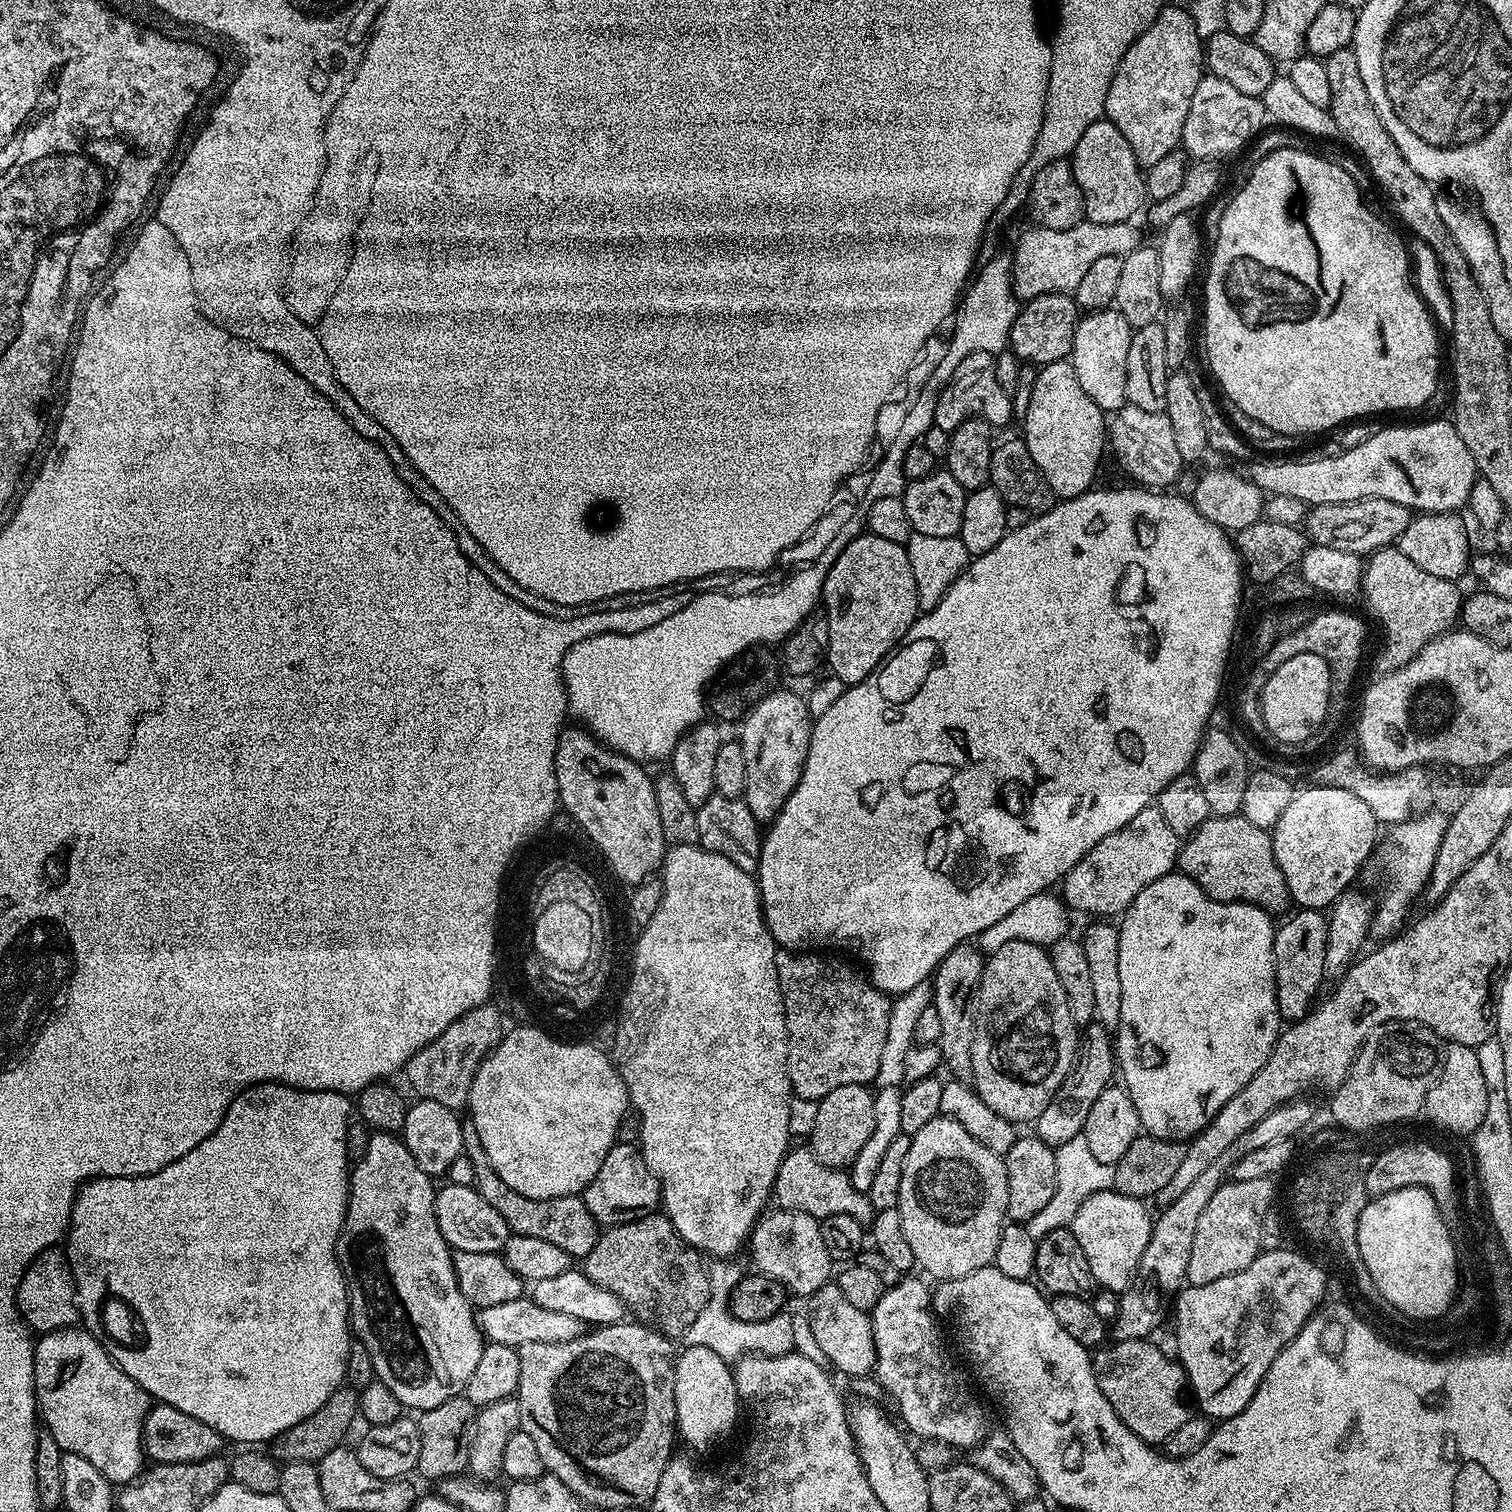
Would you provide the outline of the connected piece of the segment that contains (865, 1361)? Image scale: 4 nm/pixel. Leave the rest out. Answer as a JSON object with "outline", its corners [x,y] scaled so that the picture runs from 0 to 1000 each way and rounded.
{"outline":[[[553,848],[543,851],[534,860],[534,881],[540,892],[558,910],[571,910],[577,907],[577,871],[564,864]]]}

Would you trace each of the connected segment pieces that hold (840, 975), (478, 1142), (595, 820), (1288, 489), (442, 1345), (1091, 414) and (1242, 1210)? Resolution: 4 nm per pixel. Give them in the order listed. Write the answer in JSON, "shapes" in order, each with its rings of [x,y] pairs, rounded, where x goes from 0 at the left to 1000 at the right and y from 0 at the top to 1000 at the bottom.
{"shapes":[[[[516,628],[513,630],[513,641],[515,642],[515,649],[517,655],[517,663],[519,663],[519,673],[520,673],[520,681],[521,682],[521,712],[524,716],[524,722],[527,726],[532,728],[541,729],[549,721],[554,721],[554,718],[565,718],[565,717],[576,718],[579,715],[581,709],[581,702],[583,700],[583,692],[586,692],[586,679],[589,679],[589,668],[590,661],[587,656],[581,655],[571,642],[563,640],[556,635],[547,635],[547,632],[540,631],[537,628],[525,630]]],[[[312,739],[305,743],[304,747],[307,753],[306,764],[310,765],[311,769],[313,769],[315,788],[319,790],[319,792],[321,792],[321,795],[324,795],[324,798],[327,798],[327,800],[329,800],[329,803],[332,803],[332,806],[335,806],[336,812],[339,815],[358,819],[359,821],[365,821],[366,824],[372,824],[380,832],[386,832],[390,829],[390,827],[393,827],[398,812],[394,809],[390,800],[388,800],[386,794],[383,790],[356,794],[348,792],[348,790],[343,790],[343,787],[337,787],[337,784],[335,784],[335,782],[332,782],[332,779],[329,779],[329,776],[324,771],[321,761],[319,758],[319,753],[316,753],[316,747]]],[[[374,481],[370,485],[370,513],[373,529],[405,567],[414,585],[425,585],[438,572],[440,565],[432,514],[426,511],[425,505],[402,495],[388,481],[380,481]]],[[[957,277],[956,278],[944,278],[942,280],[931,280],[929,283],[915,283],[913,286],[909,286],[905,291],[902,291],[900,294],[897,294],[895,296],[892,296],[890,299],[885,300],[884,302],[873,302],[871,304],[836,304],[834,307],[826,306],[824,315],[825,317],[829,318],[833,321],[834,325],[839,328],[851,327],[853,329],[858,329],[863,335],[876,333],[877,332],[896,332],[901,329],[919,329],[919,332],[925,332],[925,335],[930,335],[937,340],[963,340],[966,338],[966,335],[968,337],[970,334],[971,327],[974,321],[976,321],[978,313],[975,303],[972,300],[972,298],[970,298],[970,292],[967,292],[962,280],[958,279]]],[[[247,748],[244,753],[244,757],[237,763],[238,771],[233,772],[230,781],[230,800],[232,801],[231,805],[229,819],[229,831],[231,833],[231,840],[230,845],[233,846],[233,849],[230,851],[230,859],[231,860],[231,878],[237,886],[241,888],[241,892],[243,894],[243,897],[246,899],[246,905],[248,912],[252,913],[261,921],[261,925],[268,932],[275,931],[278,934],[284,933],[287,930],[292,930],[298,925],[306,921],[308,914],[311,914],[311,909],[316,903],[316,898],[319,898],[319,893],[321,888],[320,882],[315,875],[315,868],[312,864],[312,862],[308,858],[308,856],[304,853],[304,847],[302,845],[302,838],[299,834],[300,826],[296,825],[295,819],[292,819],[292,813],[290,813],[288,808],[288,790],[289,786],[286,786],[286,778],[282,777],[279,771],[271,763],[271,761],[268,758],[267,753],[264,751],[259,749]]],[[[708,237],[694,239],[686,246],[688,247],[684,249],[684,261],[681,261],[681,269],[676,276],[676,290],[681,298],[681,303],[684,303],[684,308],[687,308],[687,311],[689,311],[689,316],[694,319],[696,326],[701,331],[709,331],[726,319],[725,312],[728,310],[730,298],[731,300],[731,275],[726,269],[724,269],[724,266],[721,266],[718,258],[716,258]]],[[[815,780],[810,782],[803,792],[800,792],[798,800],[795,800],[795,806],[792,806],[790,827],[787,827],[787,837],[784,837],[786,850],[803,848],[819,843],[819,840],[824,840],[824,837],[833,830],[835,804],[843,796],[839,784],[839,780]]]]}

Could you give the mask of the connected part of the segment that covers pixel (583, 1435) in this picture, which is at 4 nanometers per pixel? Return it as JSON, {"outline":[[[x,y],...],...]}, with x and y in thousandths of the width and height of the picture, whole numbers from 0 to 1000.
{"outline":[[[411,874],[409,876],[400,876],[399,877],[392,878],[391,880],[387,880],[382,885],[377,885],[373,888],[349,888],[348,890],[345,890],[343,892],[343,903],[345,905],[345,907],[343,909],[343,919],[341,922],[341,925],[344,927],[344,943],[346,947],[351,948],[351,951],[356,956],[356,962],[358,962],[358,967],[360,972],[364,976],[368,976],[372,981],[377,983],[378,987],[383,991],[387,992],[388,994],[391,995],[392,998],[397,999],[397,997],[405,997],[405,999],[409,999],[411,996],[417,996],[419,999],[425,998],[427,996],[431,995],[433,991],[433,985],[435,985],[435,980],[438,978],[438,972],[440,972],[442,966],[444,965],[446,962],[446,958],[444,958],[444,954],[448,954],[448,945],[447,944],[447,928],[446,927],[446,906],[447,905],[447,901],[446,899],[446,894],[444,894],[445,887],[442,884],[439,884],[437,881],[435,881],[434,879],[429,878],[427,876],[423,874]]]}

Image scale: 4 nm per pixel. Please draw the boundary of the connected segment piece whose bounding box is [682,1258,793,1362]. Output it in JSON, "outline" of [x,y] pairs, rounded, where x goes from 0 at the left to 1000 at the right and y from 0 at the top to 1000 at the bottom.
{"outline":[[[476,832],[472,835],[474,837],[468,839],[470,858],[467,861],[464,869],[462,869],[462,872],[459,872],[459,874],[456,874],[456,877],[451,884],[452,888],[454,890],[467,890],[467,893],[472,893],[472,896],[475,896],[478,899],[482,901],[486,901],[490,897],[495,896],[515,897],[519,893],[523,892],[524,891],[524,876],[521,873],[521,870],[511,870],[510,873],[498,876],[484,870],[484,867],[481,865],[481,859],[491,843],[491,839],[484,835],[487,835]]]}

